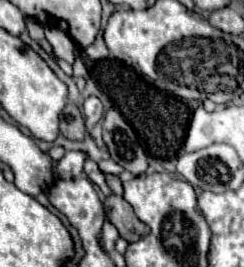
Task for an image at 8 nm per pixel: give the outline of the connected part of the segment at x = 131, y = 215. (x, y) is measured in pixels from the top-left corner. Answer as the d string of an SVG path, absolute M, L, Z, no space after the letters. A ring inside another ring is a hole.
M110 195L104 201L104 209L106 209L106 217L114 223L114 227L118 229L120 237L126 241L138 241L140 237L144 237L146 233L150 233L150 227L142 221L138 221L134 209L130 209L130 203L120 197L120 195Z

